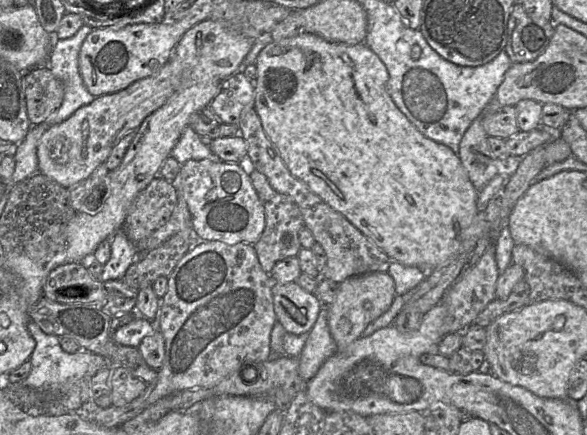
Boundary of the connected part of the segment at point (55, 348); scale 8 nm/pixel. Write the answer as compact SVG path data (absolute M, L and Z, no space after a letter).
M30 320L28 322L28 325L27 325L27 328L28 328L28 331L30 333L30 335L34 338L35 342L36 342L36 345L35 345L35 348L34 348L34 351L32 352L31 356L30 356L30 363L32 365L32 368L30 370L30 373L28 375L28 377L22 382L22 384L24 386L27 386L27 387L30 387L30 388L35 388L35 389L45 389L45 390L49 390L51 391L53 394L57 394L57 401L55 402L52 402L51 405L46 408L45 411L35 411L35 412L44 412L44 413L47 413L47 414L51 414L51 415L60 415L60 414L63 414L63 413L67 413L67 412L78 412L82 405L86 402L86 401L89 401L91 400L91 391L90 391L90 381L92 379L92 377L100 370L102 369L103 367L109 365L108 363L108 360L105 359L104 357L98 355L98 354L95 354L95 353L91 353L91 352L88 352L88 351L85 351L85 350L79 350L78 352L76 353L67 353L65 352L61 345L60 345L60 338L58 336L55 336L55 335L50 335L50 334L46 334L44 333L40 327L32 320Z

